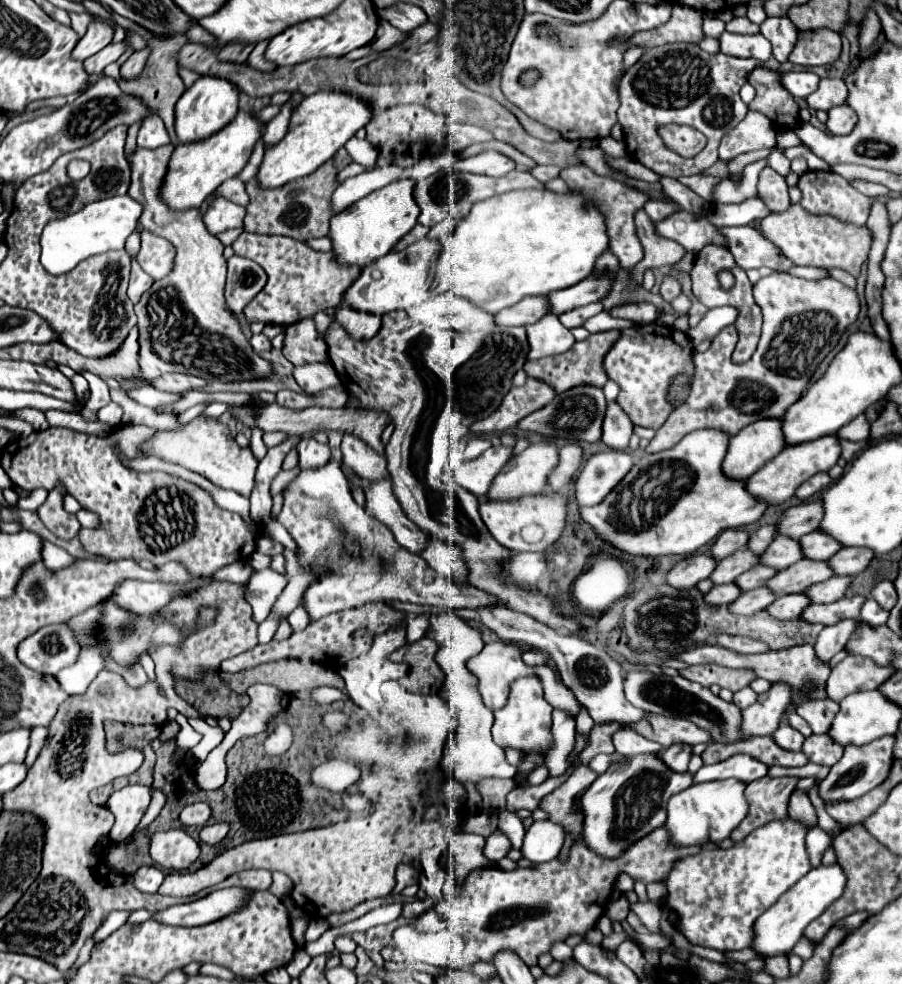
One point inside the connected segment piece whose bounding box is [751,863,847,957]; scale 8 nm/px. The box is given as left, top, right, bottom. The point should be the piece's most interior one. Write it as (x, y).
(781, 926)

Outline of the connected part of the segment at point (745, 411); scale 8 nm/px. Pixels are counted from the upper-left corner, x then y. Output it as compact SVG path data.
M771 273L769 277L763 277L755 287L753 287L753 297L755 303L761 307L763 313L763 327L761 327L761 339L759 345L753 353L753 357L745 363L735 365L732 361L732 353L738 341L738 333L734 325L723 327L713 339L711 345L705 353L695 355L695 383L691 385L689 397L673 409L673 413L667 417L667 421L657 429L657 435L651 439L647 445L647 453L659 453L667 451L673 445L677 445L687 433L695 429L719 429L727 431L729 435L737 435L743 427L749 423L755 423L759 419L781 419L785 411L803 395L811 373L817 369L817 365L823 361L823 357L837 345L839 337L843 331L857 321L859 315L859 299L857 293L839 281L825 277L817 281L807 281L807 279L797 279L785 273Z

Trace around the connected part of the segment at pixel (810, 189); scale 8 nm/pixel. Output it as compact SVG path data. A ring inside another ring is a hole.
M807 171L805 175L801 175L799 179L799 189L803 193L801 205L815 215L833 215L837 219L843 221L851 221L855 225L865 225L871 205L873 205L873 197L867 197L863 193L859 193L857 189L853 189L841 175L831 173L831 171Z

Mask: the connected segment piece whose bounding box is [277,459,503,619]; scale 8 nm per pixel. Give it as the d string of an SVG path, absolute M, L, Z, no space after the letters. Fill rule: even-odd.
M331 459L321 469L303 469L299 477L287 485L283 509L277 521L291 533L299 545L299 559L303 567L319 577L319 583L311 585L305 593L303 607L311 619L323 615L361 607L371 601L409 601L423 607L447 607L447 609L481 609L491 605L503 605L501 599L489 593L457 585L439 573L433 573L419 555L413 555L397 545L387 525L365 513L351 497L349 483L341 471L341 461ZM319 563L331 575L319 571Z

